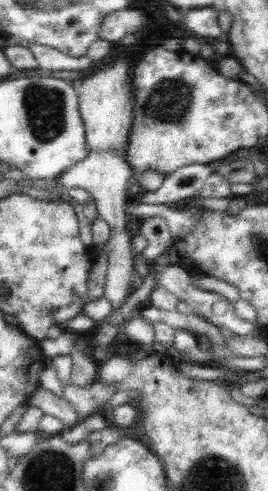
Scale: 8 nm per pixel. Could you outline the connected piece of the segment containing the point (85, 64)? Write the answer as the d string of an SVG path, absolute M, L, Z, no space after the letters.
M27 42L24 44L35 57L37 66L41 70L81 71L81 69L88 68L93 63L88 55L83 55L83 57L70 57L46 45L39 45L35 42Z

